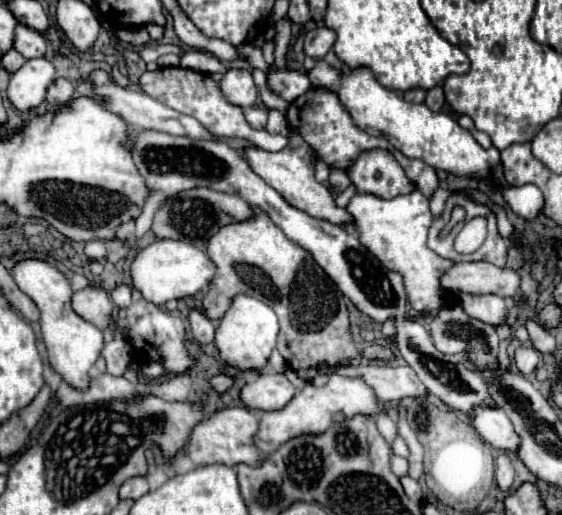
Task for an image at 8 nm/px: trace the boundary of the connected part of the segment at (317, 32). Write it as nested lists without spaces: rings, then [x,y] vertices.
[[[322,26],[322,28],[314,28],[310,32],[306,32],[304,36],[304,52],[310,58],[322,60],[326,56],[326,52],[334,46],[336,42],[336,32]]]

